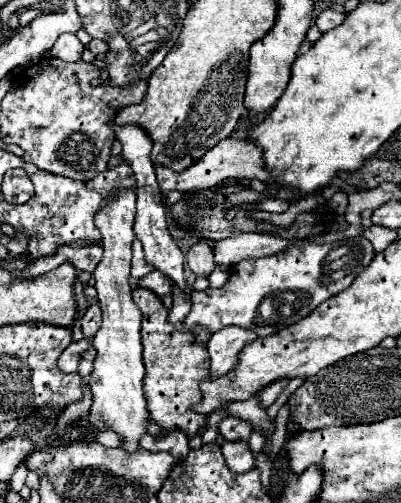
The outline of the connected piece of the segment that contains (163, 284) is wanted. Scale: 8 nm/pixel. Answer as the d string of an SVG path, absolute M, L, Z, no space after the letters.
M154 270L154 272L146 274L144 278L140 278L140 280L134 284L134 288L138 288L138 286L140 286L140 288L146 288L146 290L152 290L152 292L164 302L166 308L172 306L172 292L170 292L172 282L168 282L168 278L166 278L164 274L160 274L158 270Z

